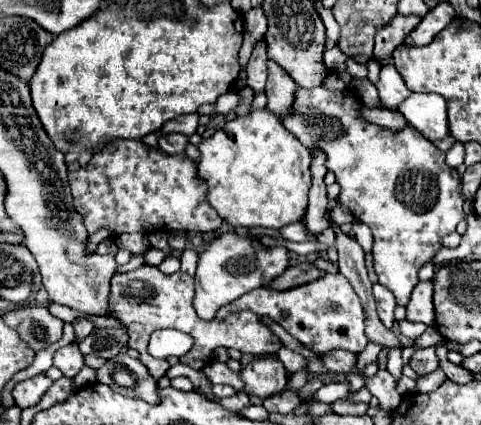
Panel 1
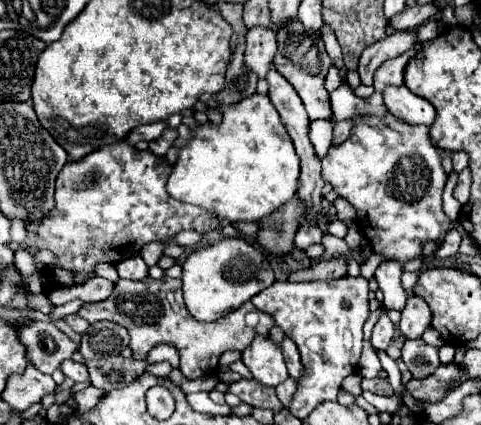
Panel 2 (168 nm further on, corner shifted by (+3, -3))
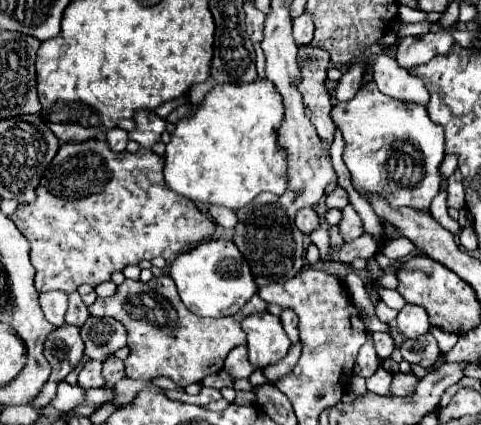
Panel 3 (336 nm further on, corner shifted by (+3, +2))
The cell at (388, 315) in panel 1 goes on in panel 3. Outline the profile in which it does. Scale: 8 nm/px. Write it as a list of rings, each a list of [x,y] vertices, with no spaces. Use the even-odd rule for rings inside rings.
[[[371,333],[371,337],[373,337],[373,343],[375,343],[375,351],[377,351],[377,355],[379,355],[381,359],[391,357],[393,347],[395,347],[391,335],[389,335],[389,333]]]

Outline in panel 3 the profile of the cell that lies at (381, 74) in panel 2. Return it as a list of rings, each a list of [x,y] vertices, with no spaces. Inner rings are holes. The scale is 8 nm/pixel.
[[[449,31],[427,33],[419,37],[403,37],[397,43],[395,59],[401,67],[413,69],[429,63],[437,55],[445,55],[453,45],[453,35]]]

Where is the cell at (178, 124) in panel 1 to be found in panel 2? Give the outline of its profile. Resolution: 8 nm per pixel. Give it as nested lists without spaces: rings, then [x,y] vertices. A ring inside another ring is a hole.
[[[153,122],[153,124],[145,124],[145,126],[137,126],[133,128],[133,132],[129,132],[129,136],[125,138],[129,144],[137,144],[139,140],[155,140],[157,136],[161,136],[161,132],[167,128],[165,122]]]

